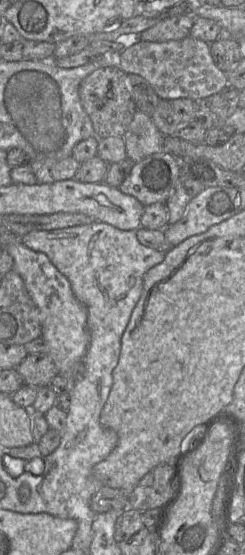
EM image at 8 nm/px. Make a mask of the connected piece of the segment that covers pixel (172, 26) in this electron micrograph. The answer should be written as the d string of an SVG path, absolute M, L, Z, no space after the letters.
M173 16L164 18L156 25L140 33L142 41L167 42L181 40L189 36L195 16Z

